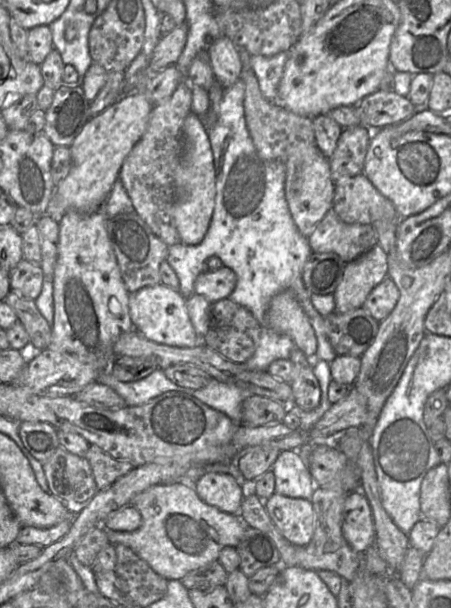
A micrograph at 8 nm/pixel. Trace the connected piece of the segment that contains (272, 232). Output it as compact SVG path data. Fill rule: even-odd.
M240 79L224 89L217 122L207 131L215 168L216 195L206 235L198 245L178 243L170 246L166 260L179 279L179 292L184 298L194 294L194 283L206 270L205 262L210 256L217 256L223 266L232 269L237 282L228 298L250 311L260 324L264 355L280 356L295 347L287 335L265 325L265 314L271 299L285 290L294 294L316 336L317 351L312 368L320 386L321 399L319 405L311 411L304 411L295 404L287 408L300 417L299 429L310 431L332 405L328 400L328 386L332 380L330 363L337 355L327 339L324 317L334 311L335 302L332 294L313 294L310 298L310 293L304 287L302 269L312 251L288 208L284 191L285 163L280 160L265 161L259 157L246 125L244 97L245 85Z

